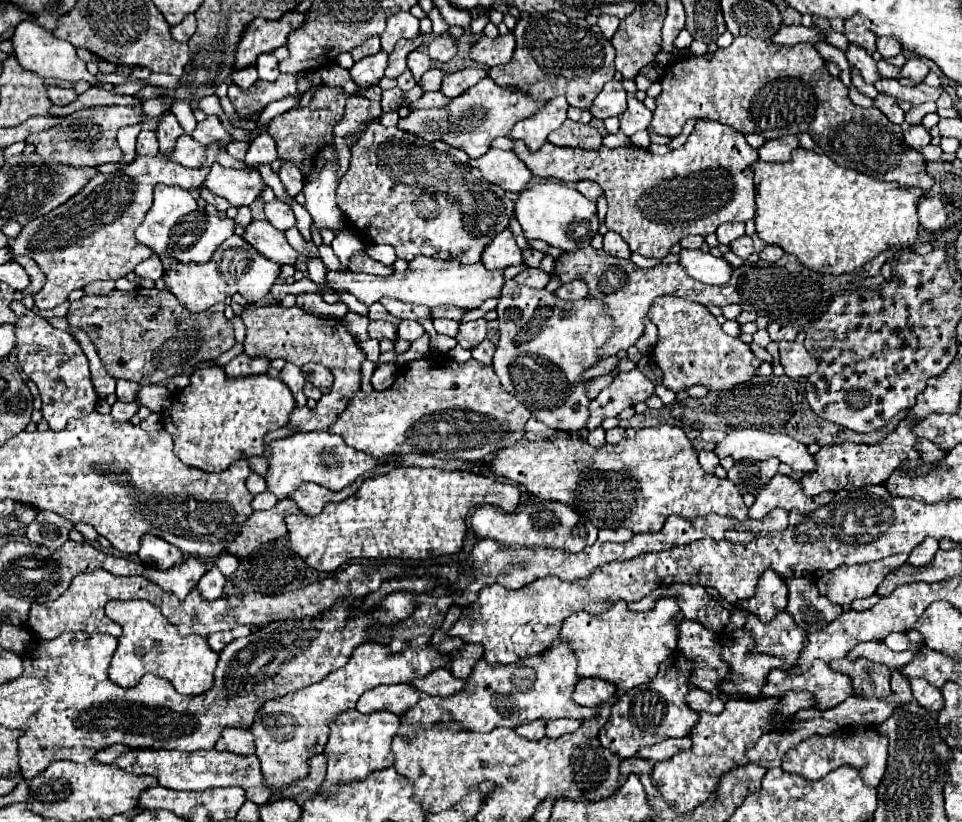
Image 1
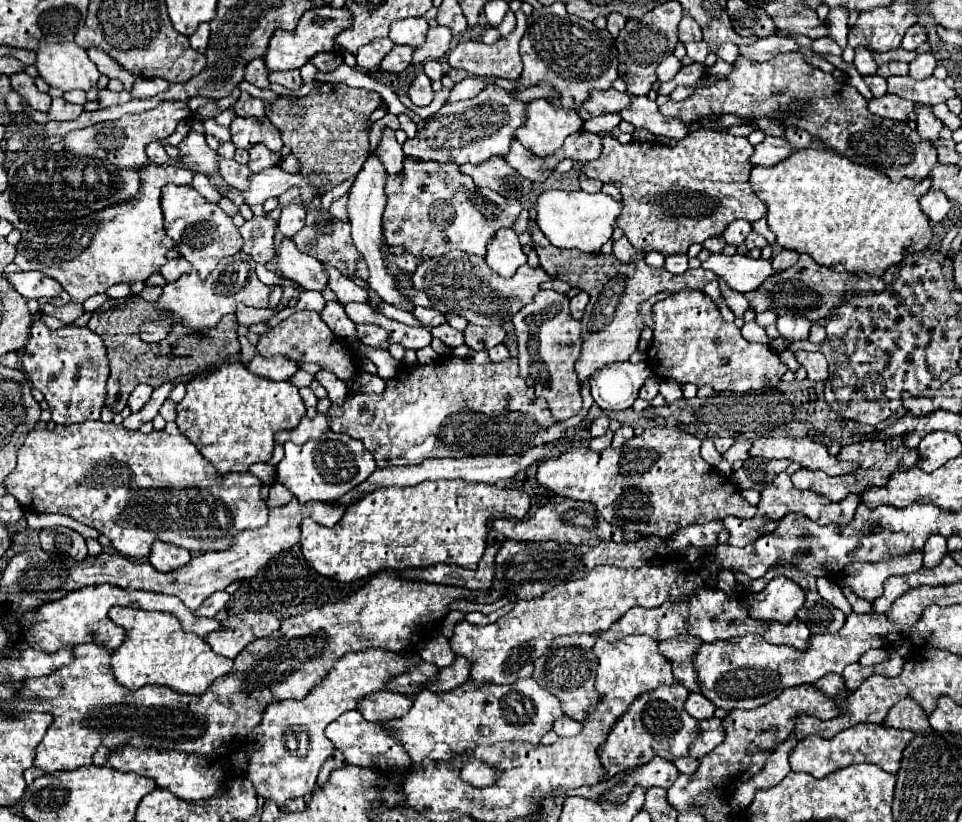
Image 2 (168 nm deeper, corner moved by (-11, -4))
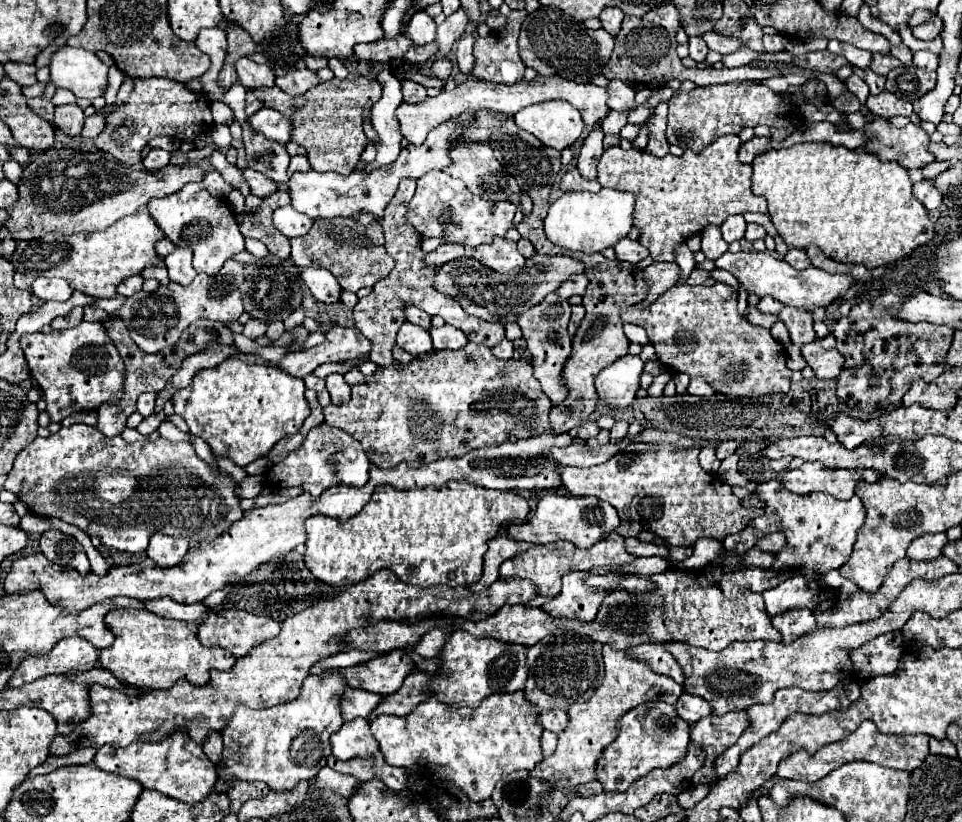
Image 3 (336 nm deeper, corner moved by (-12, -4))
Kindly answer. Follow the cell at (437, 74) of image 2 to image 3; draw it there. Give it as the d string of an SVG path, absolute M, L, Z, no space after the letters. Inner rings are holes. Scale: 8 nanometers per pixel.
M436 59L432 63L432 73L438 77L438 79L448 79L450 73L452 73L452 63L448 59Z

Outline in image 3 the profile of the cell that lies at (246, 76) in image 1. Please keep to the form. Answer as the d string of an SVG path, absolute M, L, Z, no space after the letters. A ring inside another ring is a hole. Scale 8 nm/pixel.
M242 57L236 65L238 79L244 87L248 89L258 89L258 87L272 87L274 85L274 71L268 65L254 63L248 57Z

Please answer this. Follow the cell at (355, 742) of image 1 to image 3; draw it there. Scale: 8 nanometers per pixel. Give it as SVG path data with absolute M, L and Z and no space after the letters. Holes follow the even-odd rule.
M362 717L344 723L340 731L330 735L330 743L332 743L332 755L342 761L354 757L368 759L378 753L378 741L374 741L370 733L370 725Z

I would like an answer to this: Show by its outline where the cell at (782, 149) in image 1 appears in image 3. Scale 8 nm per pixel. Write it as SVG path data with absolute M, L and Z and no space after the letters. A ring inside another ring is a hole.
M754 137L748 143L742 143L740 149L740 161L742 163L752 163L758 155L770 151L770 137Z

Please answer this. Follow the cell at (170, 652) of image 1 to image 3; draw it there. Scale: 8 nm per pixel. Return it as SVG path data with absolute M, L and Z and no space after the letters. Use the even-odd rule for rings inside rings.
M112 609L106 615L106 625L112 629L116 641L112 647L100 651L100 663L104 669L114 673L114 677L124 685L132 685L138 689L168 689L178 679L186 679L188 683L202 687L210 681L212 669L230 671L236 663L236 659L230 653L226 653L224 649L204 647L198 641L198 637L186 627L184 621L166 619L166 617L160 617L160 615L146 611L146 609L140 609L140 611L136 611L136 609Z

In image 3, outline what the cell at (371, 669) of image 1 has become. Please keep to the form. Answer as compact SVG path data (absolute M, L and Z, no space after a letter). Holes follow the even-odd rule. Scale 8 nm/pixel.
M330 671L320 675L308 675L302 683L300 695L294 701L280 703L268 709L250 709L240 705L234 717L224 729L224 753L222 761L226 765L224 773L218 773L216 791L228 791L232 779L242 781L262 781L272 791L284 793L292 791L298 781L312 781L318 769L326 765L330 749L330 733L336 733L342 719L342 693L350 685L344 681L342 673Z

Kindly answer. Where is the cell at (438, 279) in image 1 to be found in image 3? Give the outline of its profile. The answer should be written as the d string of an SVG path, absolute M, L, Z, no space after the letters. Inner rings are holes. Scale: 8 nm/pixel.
M540 255L526 259L526 265L522 269L514 269L510 273L496 273L494 269L486 269L486 265L474 261L472 257L460 257L454 261L448 261L436 269L434 275L434 289L454 297L462 309L474 317L480 317L488 323L512 323L516 321L524 311L538 305L548 293L554 293L566 277L572 273L582 273L584 265L576 259L564 257L564 255Z

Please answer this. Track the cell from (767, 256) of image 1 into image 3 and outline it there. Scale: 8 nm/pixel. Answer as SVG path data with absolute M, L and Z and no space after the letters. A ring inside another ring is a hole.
M790 249L784 255L784 261L790 263L794 269L806 269L806 267L810 267L810 259L808 259L804 249Z

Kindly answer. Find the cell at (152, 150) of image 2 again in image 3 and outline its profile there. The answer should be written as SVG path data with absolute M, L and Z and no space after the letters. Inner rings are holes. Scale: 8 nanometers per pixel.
M150 149L142 161L142 165L148 169L148 171L158 171L158 169L164 169L166 165L170 163L170 151L164 151L164 149Z

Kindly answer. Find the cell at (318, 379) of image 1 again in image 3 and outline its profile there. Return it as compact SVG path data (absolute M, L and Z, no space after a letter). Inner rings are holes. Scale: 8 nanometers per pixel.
M332 373L326 377L326 389L332 397L332 403L342 405L342 403L350 401L350 385L344 381L344 377L340 373Z

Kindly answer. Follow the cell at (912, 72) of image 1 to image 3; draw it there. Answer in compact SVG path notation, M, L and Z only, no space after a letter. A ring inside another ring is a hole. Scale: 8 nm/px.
M916 51L914 53L914 65L924 71L936 71L938 67L938 55L932 51Z

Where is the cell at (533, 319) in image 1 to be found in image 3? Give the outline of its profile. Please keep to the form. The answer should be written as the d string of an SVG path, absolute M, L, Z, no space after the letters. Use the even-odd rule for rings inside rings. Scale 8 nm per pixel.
M550 293L542 303L534 305L532 309L528 309L524 315L518 317L518 325L522 329L522 335L528 343L528 351L532 355L532 367L534 367L534 377L540 381L542 391L550 397L552 405L560 405L566 395L568 395L568 385L562 377L564 373L564 363L568 361L570 353L572 353L572 339L568 335L568 311L570 305L566 299L560 299L556 293Z

